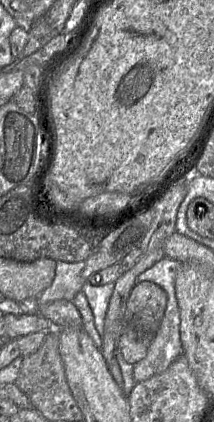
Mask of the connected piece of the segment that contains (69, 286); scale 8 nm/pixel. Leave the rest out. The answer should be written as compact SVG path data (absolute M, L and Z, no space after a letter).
M56 261L55 276L52 284L38 297L40 305L47 305L56 300L72 301L86 282L81 277L81 271L85 267L85 261L69 263Z

